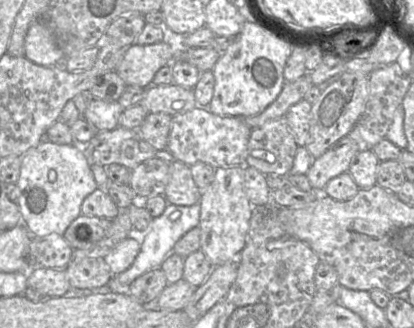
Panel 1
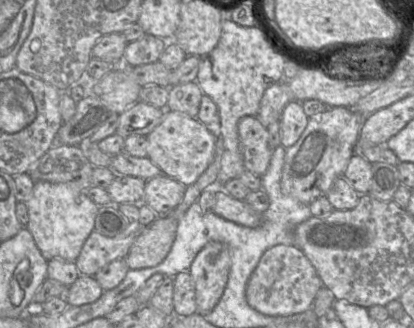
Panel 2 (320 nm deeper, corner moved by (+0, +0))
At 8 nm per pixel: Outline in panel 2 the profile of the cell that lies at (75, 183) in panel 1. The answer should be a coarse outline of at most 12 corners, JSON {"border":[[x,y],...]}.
{"border":[[35,181],[26,228],[47,261],[75,262],[99,206]]}

